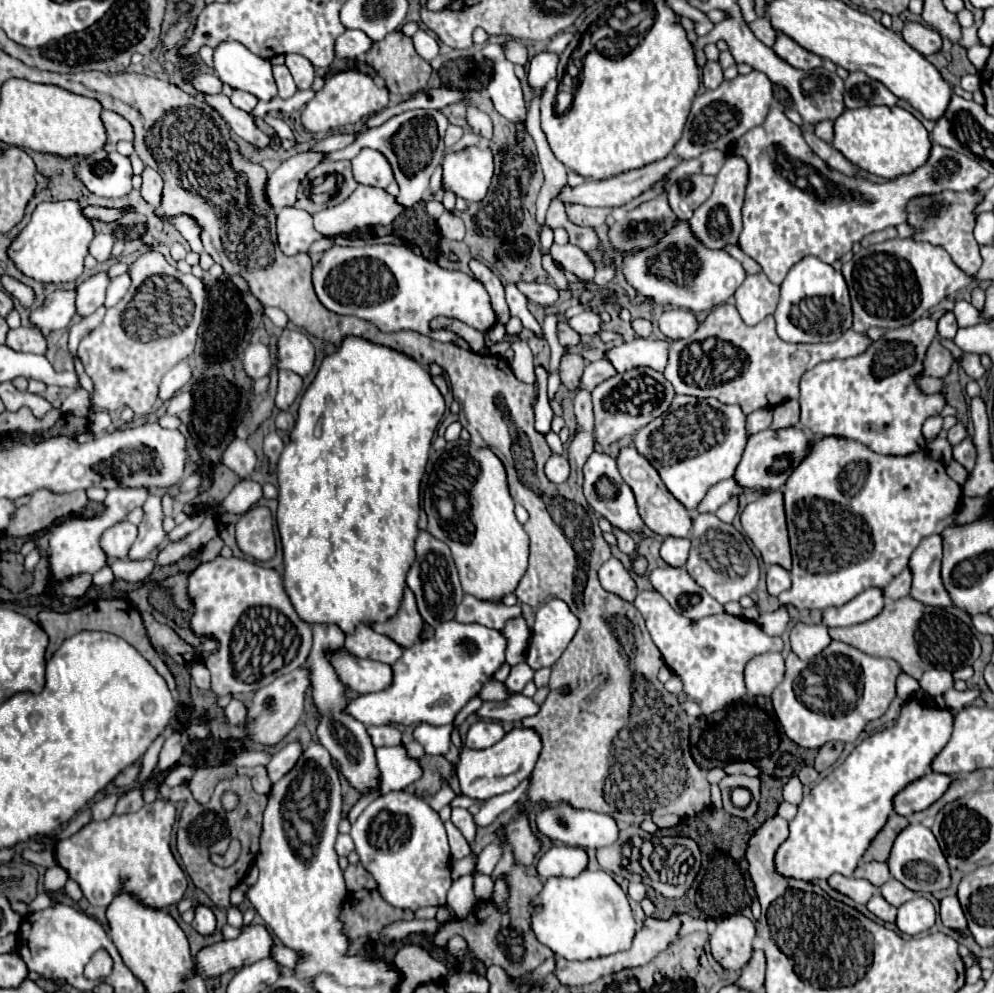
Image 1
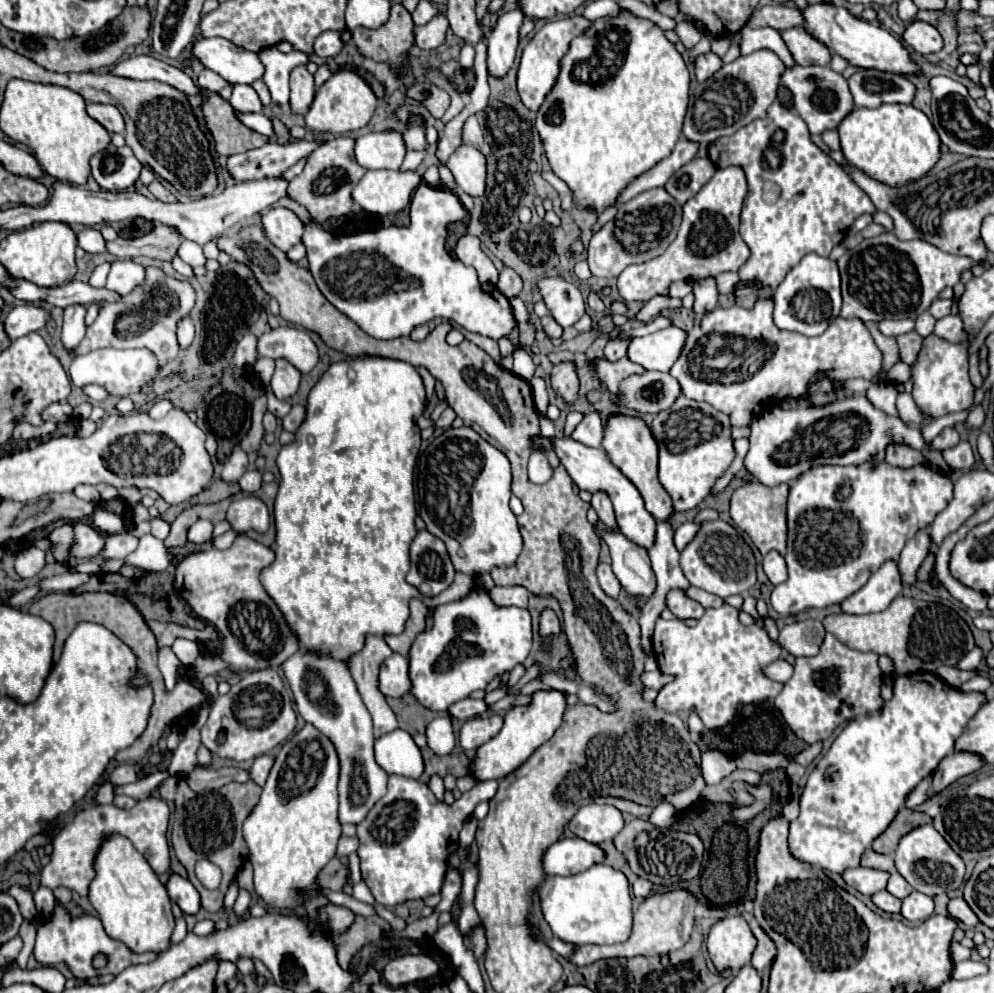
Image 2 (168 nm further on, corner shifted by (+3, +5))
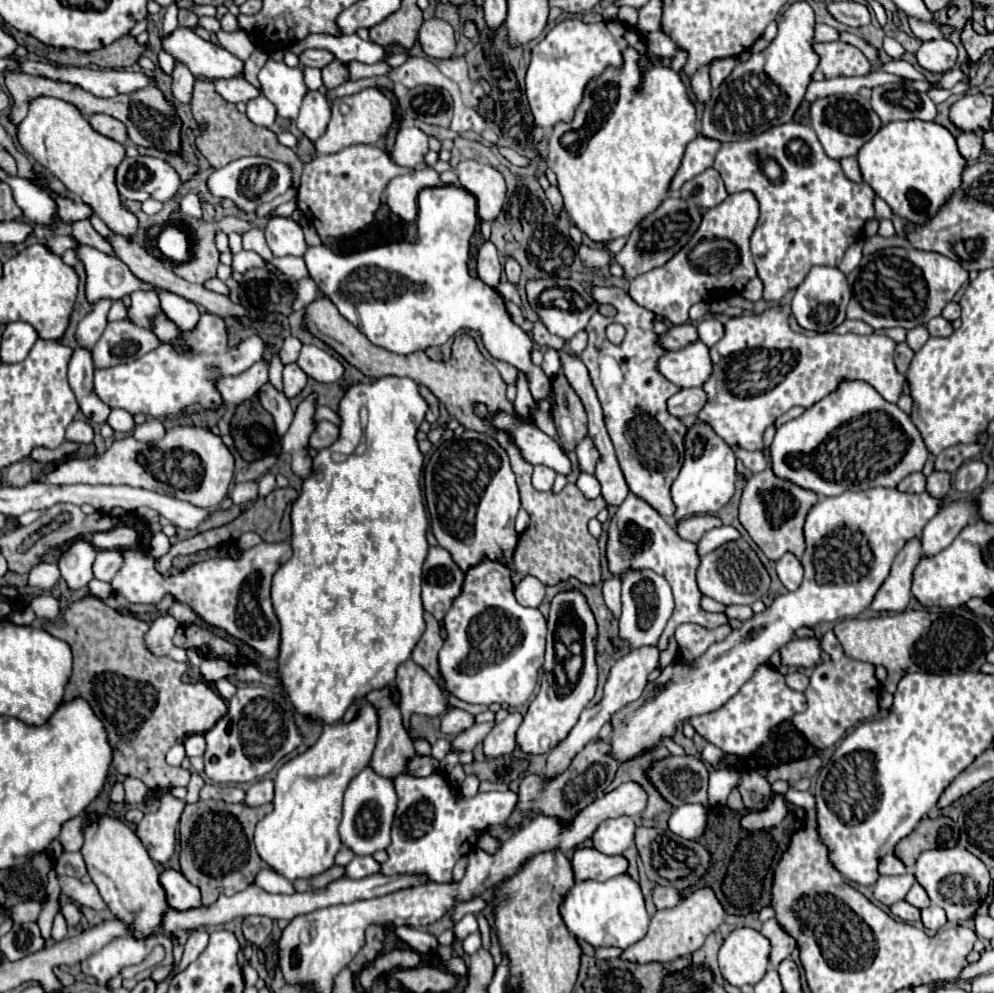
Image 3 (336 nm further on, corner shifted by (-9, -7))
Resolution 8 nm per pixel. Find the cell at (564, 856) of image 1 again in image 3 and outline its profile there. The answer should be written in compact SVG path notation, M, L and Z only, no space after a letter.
M578 847L572 857L572 871L576 881L606 881L610 877L622 875L628 869L628 861L622 855L602 855L594 847Z

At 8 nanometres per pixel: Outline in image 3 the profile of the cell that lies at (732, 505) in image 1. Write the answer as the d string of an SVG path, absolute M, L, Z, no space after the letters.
M696 515L696 517L688 517L684 519L676 531L682 539L696 543L700 539L700 535L704 535L706 531L714 529L714 527L722 527L722 521L718 517L710 517L710 515Z

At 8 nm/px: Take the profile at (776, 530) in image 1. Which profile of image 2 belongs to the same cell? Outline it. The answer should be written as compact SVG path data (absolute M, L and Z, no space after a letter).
M750 481L738 487L730 499L730 517L732 521L750 535L752 543L758 547L762 555L776 549L778 553L786 553L786 497L788 485L780 483L776 487L760 485L760 481Z

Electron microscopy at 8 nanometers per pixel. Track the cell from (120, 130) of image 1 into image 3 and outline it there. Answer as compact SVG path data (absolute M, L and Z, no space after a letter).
M92 115L92 117L88 117L88 121L90 121L90 125L92 125L100 135L110 137L110 139L114 139L114 141L118 141L118 143L126 143L128 133L126 133L124 123L120 123L118 119L114 119L114 117L110 117L110 115Z

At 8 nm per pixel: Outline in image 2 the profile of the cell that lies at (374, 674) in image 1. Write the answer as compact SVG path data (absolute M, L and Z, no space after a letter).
M392 653L382 669L380 669L380 691L386 697L404 697L412 689L412 683L408 681L408 659L400 653Z

